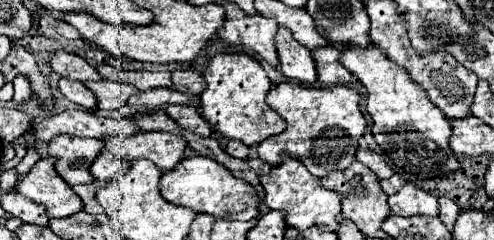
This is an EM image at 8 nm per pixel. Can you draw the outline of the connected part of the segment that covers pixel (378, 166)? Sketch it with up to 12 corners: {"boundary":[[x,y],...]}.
{"boundary":[[358,150],[364,162],[378,180],[390,178],[394,170],[372,150]]}

